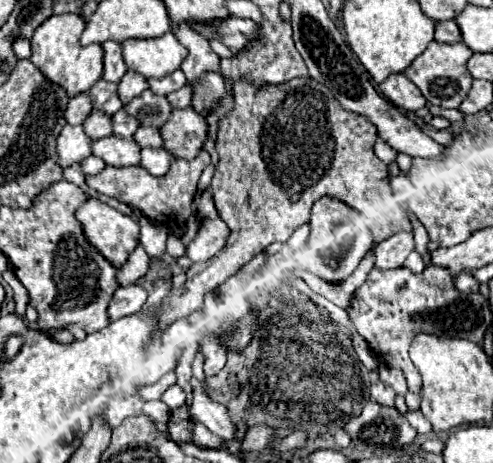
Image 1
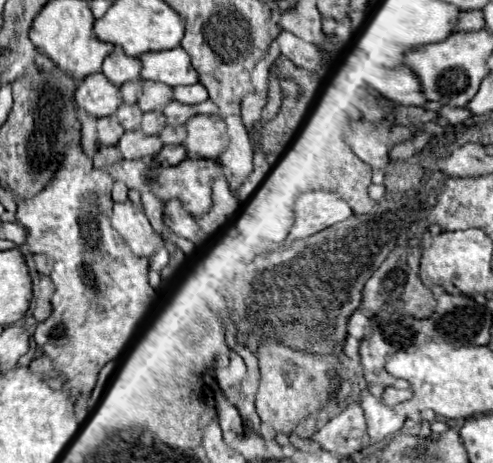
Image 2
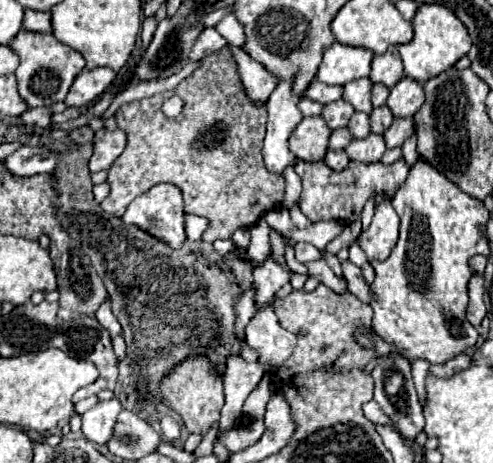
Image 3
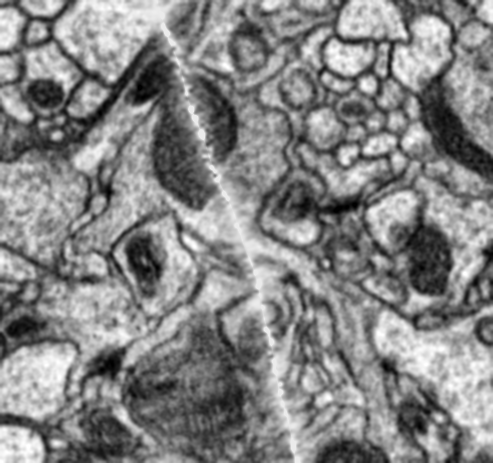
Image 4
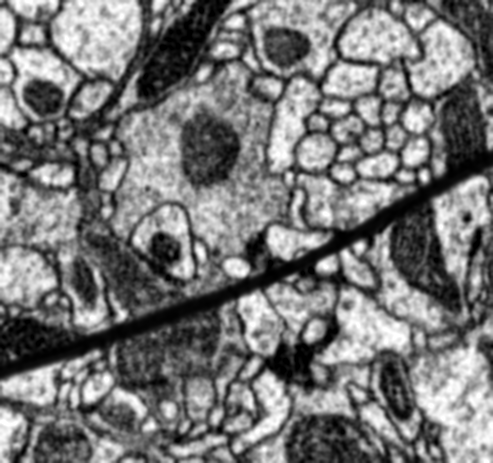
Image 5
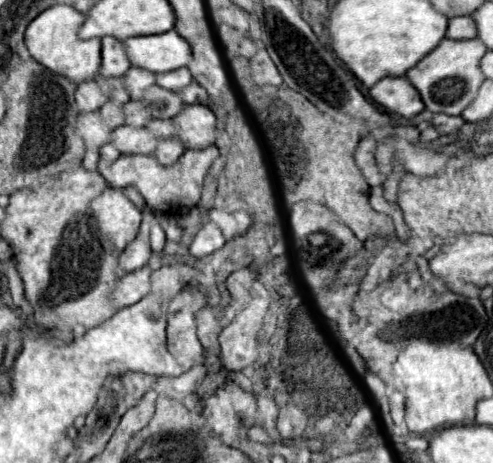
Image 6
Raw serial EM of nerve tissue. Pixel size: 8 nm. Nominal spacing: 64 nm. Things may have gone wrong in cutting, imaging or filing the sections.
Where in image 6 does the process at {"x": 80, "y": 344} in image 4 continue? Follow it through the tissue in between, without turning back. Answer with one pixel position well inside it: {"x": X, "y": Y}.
{"x": 382, "y": 336}

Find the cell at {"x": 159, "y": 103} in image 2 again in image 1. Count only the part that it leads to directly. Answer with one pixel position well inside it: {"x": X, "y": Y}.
{"x": 131, "y": 85}

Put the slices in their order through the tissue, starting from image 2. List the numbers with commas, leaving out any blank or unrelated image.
2, 3, 5, 6, 1, 4

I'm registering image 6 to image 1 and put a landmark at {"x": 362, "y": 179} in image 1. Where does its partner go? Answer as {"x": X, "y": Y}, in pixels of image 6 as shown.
{"x": 342, "y": 191}

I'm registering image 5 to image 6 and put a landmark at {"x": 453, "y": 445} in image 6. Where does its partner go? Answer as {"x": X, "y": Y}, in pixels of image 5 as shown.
{"x": 7, "y": 420}

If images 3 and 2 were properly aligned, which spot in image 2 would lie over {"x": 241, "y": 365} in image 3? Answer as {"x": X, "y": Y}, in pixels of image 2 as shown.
{"x": 234, "y": 369}

